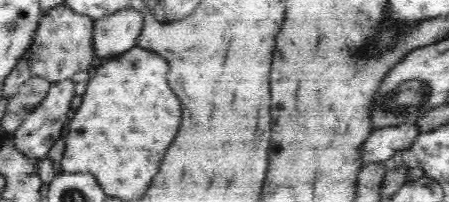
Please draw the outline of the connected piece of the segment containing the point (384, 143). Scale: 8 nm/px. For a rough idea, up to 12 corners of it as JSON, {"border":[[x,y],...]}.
{"border":[[416,122],[376,128],[364,144],[364,166],[410,148]]}

